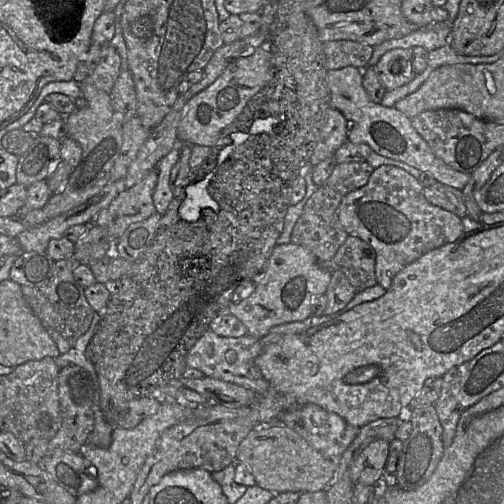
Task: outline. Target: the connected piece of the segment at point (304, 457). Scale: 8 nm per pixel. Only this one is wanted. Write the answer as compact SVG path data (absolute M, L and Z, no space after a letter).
M270 423L257 426L241 441L236 463L245 464L253 474L256 485L277 493L308 493L323 490L332 479L336 464L325 458L298 433L285 425Z

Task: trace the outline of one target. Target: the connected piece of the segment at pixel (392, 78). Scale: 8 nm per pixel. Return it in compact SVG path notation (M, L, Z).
M411 48L388 50L373 67L386 90L399 88L409 83L415 77L411 51Z

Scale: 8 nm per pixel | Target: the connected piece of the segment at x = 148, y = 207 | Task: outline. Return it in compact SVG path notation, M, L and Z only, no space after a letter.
M157 168L151 169L138 183L126 188L93 220L120 239L131 224L146 220L157 212L153 193L158 181Z

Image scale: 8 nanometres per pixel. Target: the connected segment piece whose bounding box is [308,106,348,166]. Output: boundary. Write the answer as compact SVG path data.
M330 106L326 111L319 139L308 163L315 166L325 158L333 156L334 152L348 141L347 133L348 121L341 112Z

